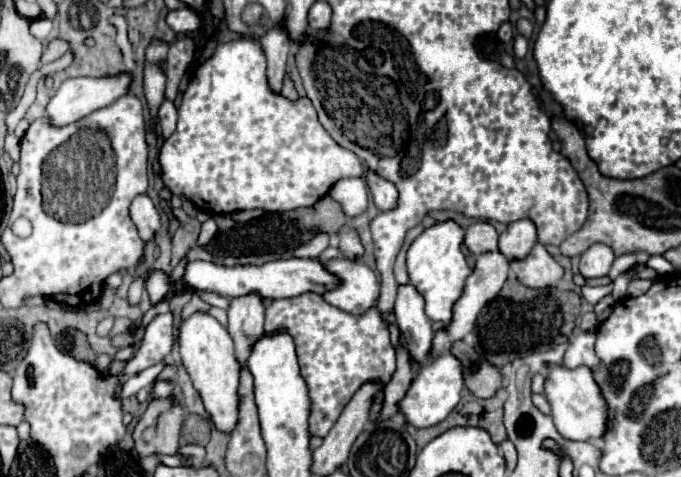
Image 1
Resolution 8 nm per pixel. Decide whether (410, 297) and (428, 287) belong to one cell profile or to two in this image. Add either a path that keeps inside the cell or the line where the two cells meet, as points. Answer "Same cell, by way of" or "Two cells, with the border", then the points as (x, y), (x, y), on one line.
Two cells, with the border (409, 283), (414, 284), (418, 292), (424, 297), (426, 314), (433, 321)

